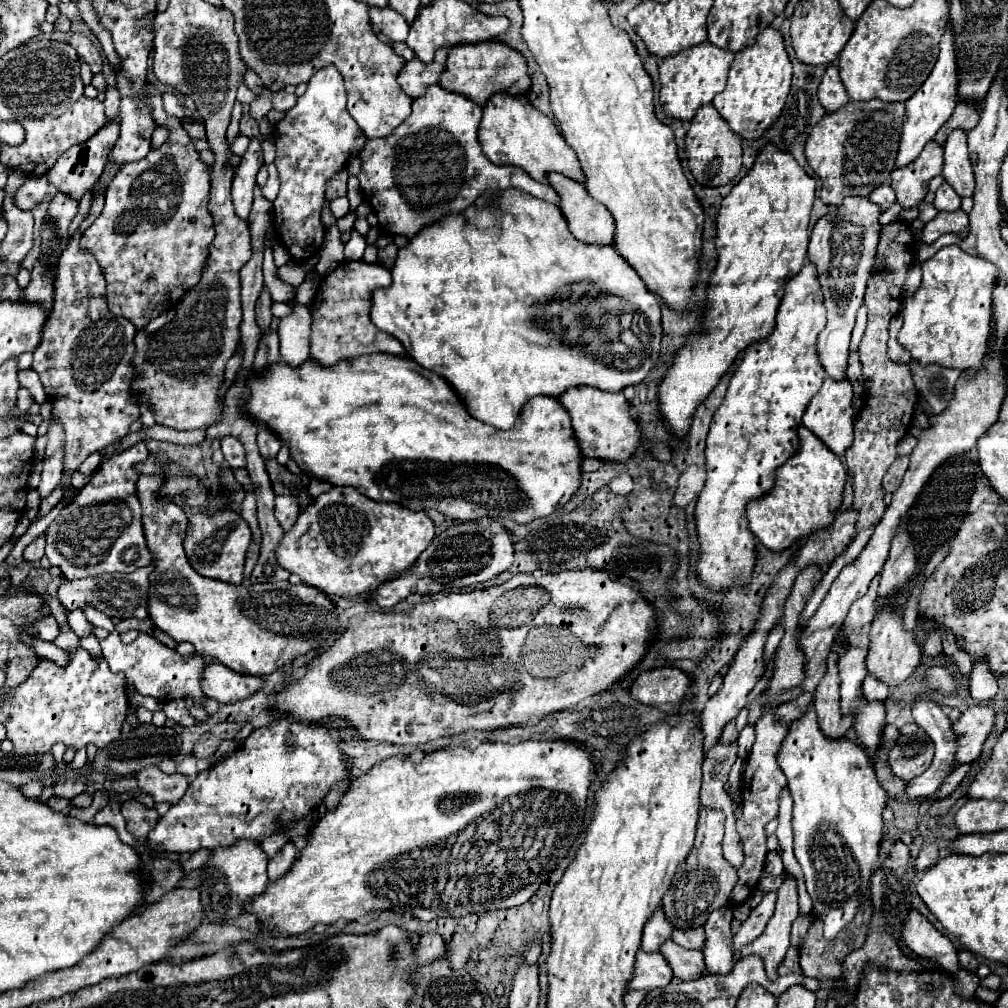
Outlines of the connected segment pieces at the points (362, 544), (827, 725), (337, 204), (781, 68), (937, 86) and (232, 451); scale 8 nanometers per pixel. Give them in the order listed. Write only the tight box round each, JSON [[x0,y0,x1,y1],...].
[[276,487,434,597],[814,657,850,739],[330,197,350,219],[714,27,792,139],[896,25,958,167],[222,437,244,467]]

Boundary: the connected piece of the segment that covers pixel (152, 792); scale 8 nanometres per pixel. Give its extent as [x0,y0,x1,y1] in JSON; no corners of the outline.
[136,767,188,805]

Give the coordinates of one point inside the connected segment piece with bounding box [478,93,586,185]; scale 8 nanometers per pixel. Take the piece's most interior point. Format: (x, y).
(513, 132)

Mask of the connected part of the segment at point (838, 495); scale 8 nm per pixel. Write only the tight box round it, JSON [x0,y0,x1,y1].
[746,425,846,551]

